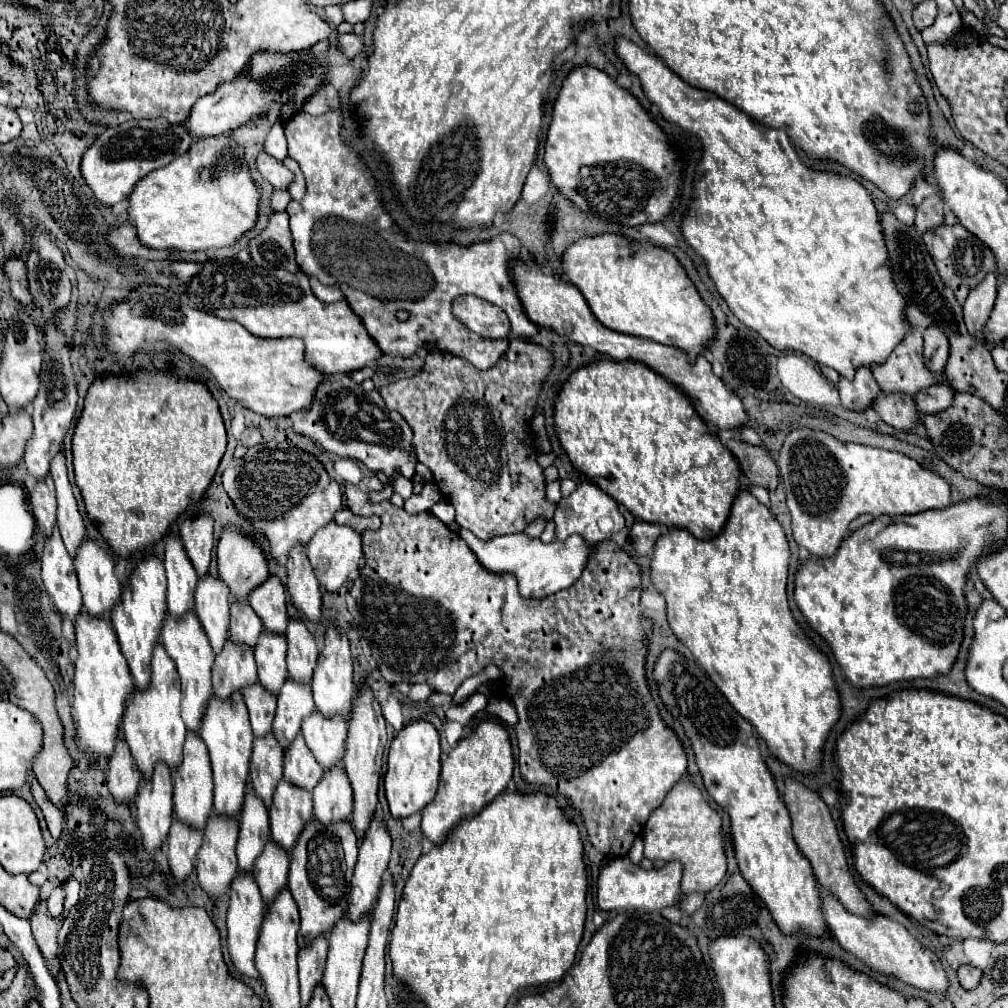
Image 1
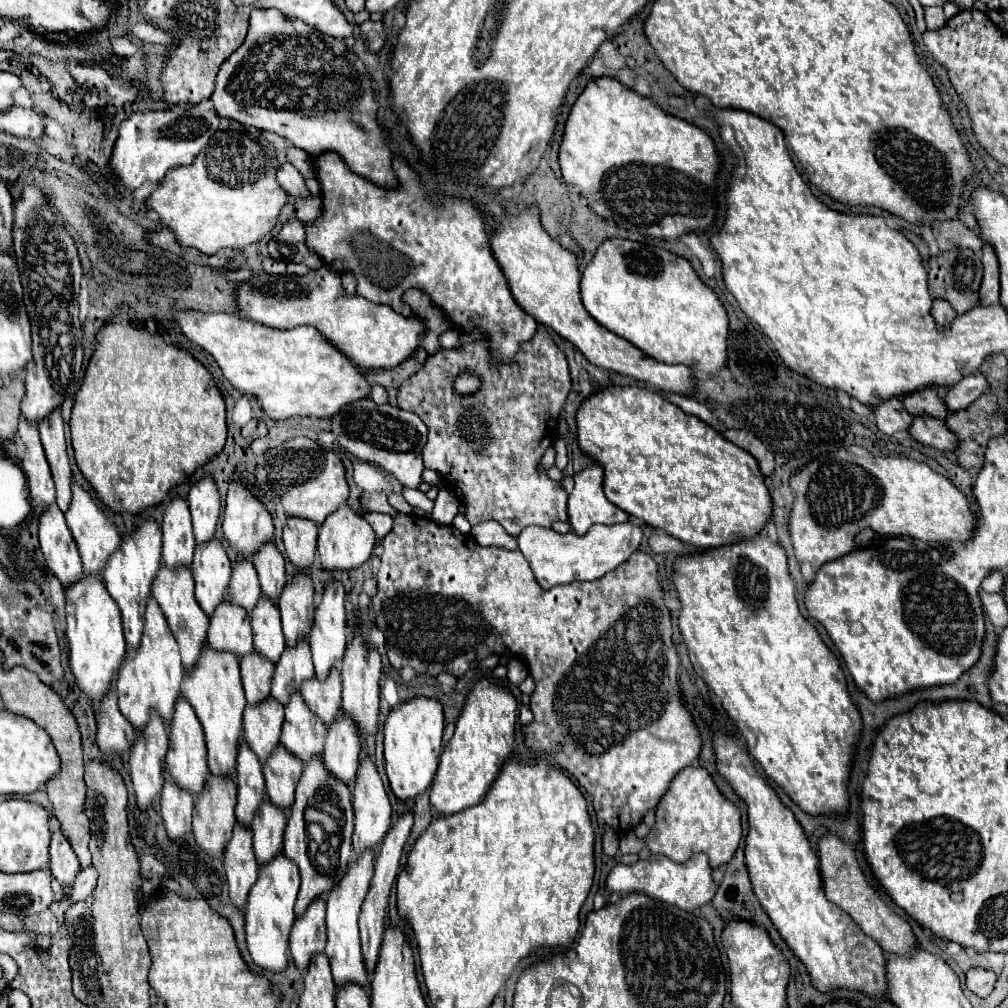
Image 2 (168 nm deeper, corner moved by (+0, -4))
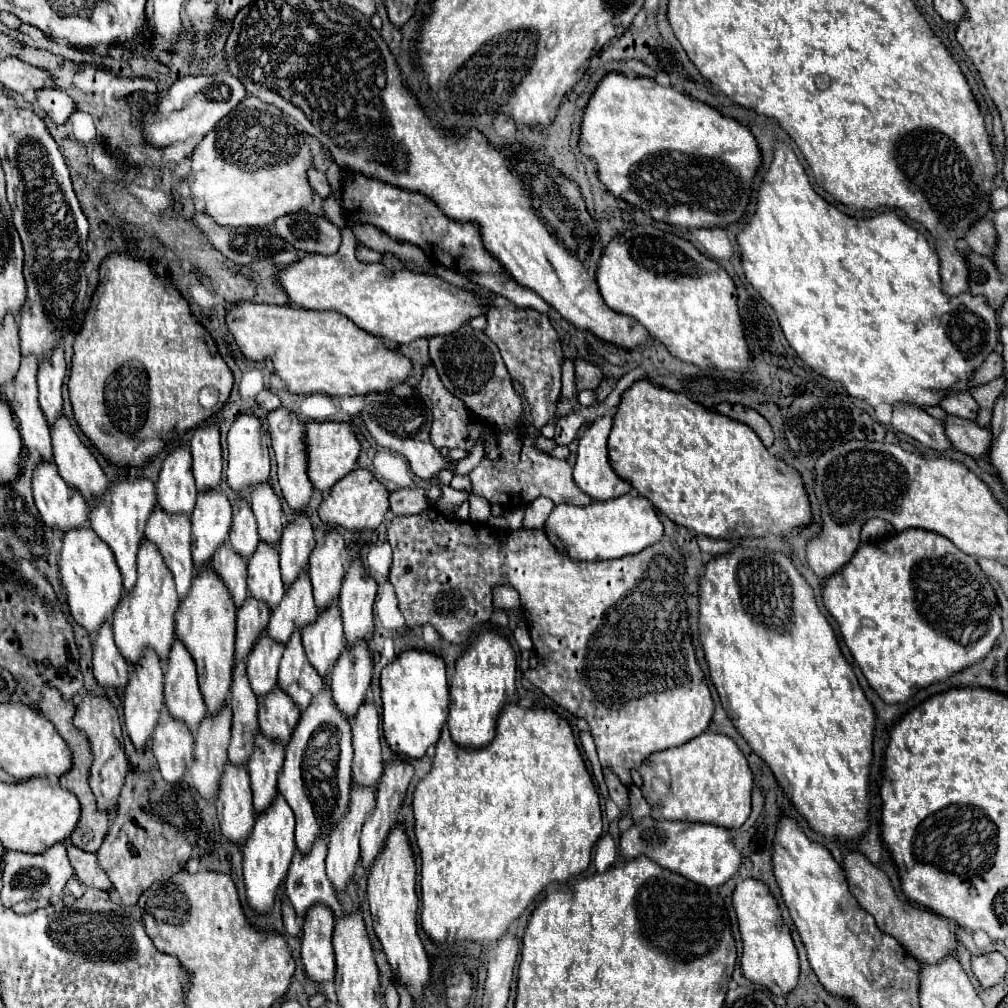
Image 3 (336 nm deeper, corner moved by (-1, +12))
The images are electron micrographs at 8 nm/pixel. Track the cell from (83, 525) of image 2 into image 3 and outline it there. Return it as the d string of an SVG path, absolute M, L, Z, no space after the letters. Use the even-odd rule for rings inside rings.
M62 414L62 416L56 420L56 424L52 426L52 456L54 456L54 462L56 462L58 470L60 470L60 476L62 476L70 486L78 488L78 490L84 494L84 498L88 500L88 506L92 506L92 504L108 490L110 482L108 482L106 474L102 472L98 460L94 458L94 454L90 452L90 448L82 444L78 432L72 428L72 424L68 422L68 418L66 418L64 414Z

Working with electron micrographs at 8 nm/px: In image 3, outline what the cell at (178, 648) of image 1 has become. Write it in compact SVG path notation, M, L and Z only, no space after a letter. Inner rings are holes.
M160 504L148 518L146 538L150 538L162 552L168 568L174 574L178 596L184 598L194 578L194 564L190 552L190 518L188 516L164 516Z

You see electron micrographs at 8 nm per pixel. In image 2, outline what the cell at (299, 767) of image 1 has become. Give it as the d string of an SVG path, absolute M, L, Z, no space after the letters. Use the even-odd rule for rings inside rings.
M293 694L291 702L285 706L285 724L281 732L281 744L287 752L303 764L309 764L315 756L323 754L325 734L325 726L309 712L301 694Z

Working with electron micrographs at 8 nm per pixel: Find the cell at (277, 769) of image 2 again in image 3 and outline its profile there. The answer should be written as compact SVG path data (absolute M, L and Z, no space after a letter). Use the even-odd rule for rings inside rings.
M278 686L272 696L264 696L264 700L260 700L258 704L258 722L262 734L284 744L290 740L298 718L300 710L296 708L296 704L292 704L292 700L288 700L288 696L284 696L284 692L280 692Z

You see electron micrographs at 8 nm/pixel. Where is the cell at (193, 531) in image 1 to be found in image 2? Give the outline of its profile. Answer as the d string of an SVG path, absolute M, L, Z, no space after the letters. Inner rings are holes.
M211 478L199 480L189 490L187 504L189 504L189 510L191 510L191 518L193 518L195 542L197 544L209 542L215 534L215 526L217 526L219 510L221 510L219 492L217 492L213 480Z

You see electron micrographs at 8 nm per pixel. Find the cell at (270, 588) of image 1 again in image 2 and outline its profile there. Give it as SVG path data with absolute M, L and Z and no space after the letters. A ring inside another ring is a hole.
M267 544L253 556L253 566L259 576L261 594L267 600L277 604L279 596L285 588L285 560L283 560L283 556L277 552L277 548L273 544Z

